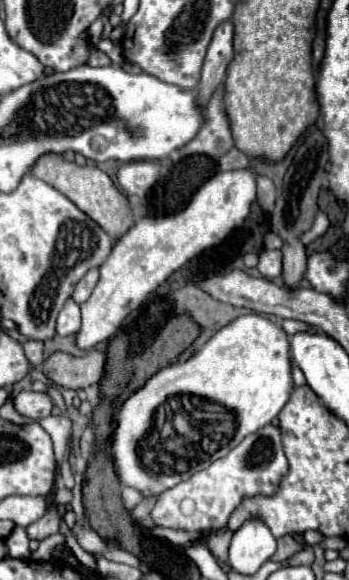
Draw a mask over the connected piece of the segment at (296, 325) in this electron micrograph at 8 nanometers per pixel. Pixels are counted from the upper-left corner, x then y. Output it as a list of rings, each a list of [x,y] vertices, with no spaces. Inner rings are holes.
[[[284,319],[282,321],[282,329],[288,336],[292,336],[294,333],[298,333],[298,331],[318,331],[316,327],[310,327],[308,323],[302,323],[302,321],[294,319]]]

